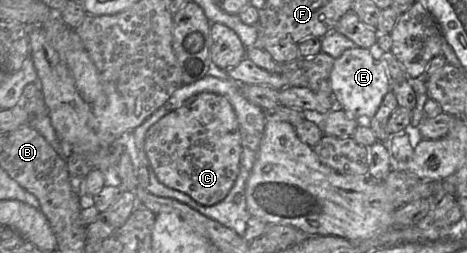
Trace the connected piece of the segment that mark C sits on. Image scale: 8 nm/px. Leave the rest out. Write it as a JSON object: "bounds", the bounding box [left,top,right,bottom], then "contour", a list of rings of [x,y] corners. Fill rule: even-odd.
{"bounds":[145,92,242,206],"contour":[[[203,92],[189,98],[182,107],[168,113],[146,134],[145,150],[161,183],[189,195],[204,206],[215,205],[226,198],[240,171],[242,142],[238,119],[229,100],[216,93]]]}

